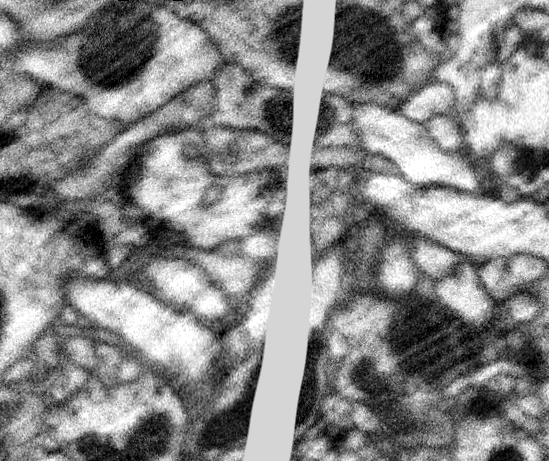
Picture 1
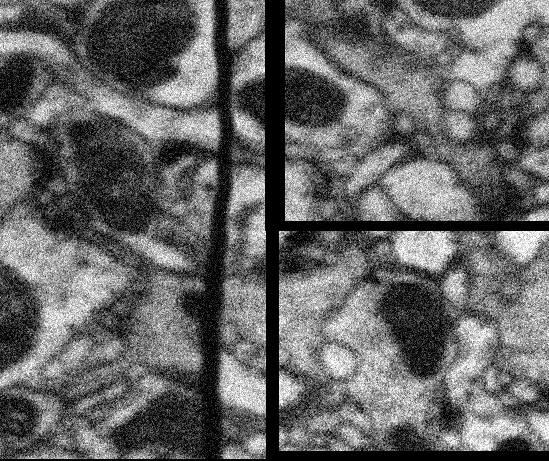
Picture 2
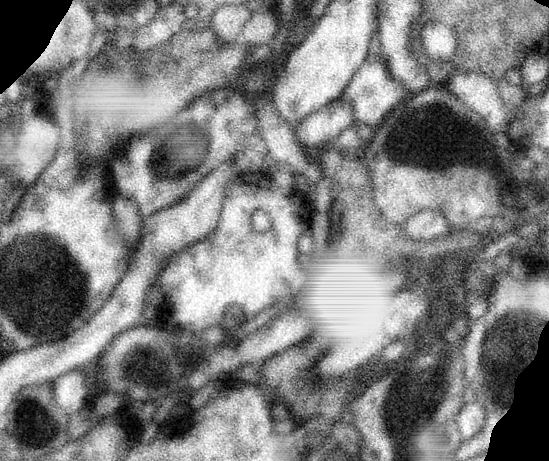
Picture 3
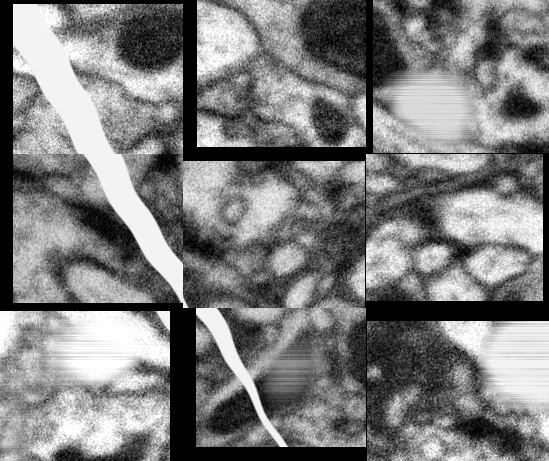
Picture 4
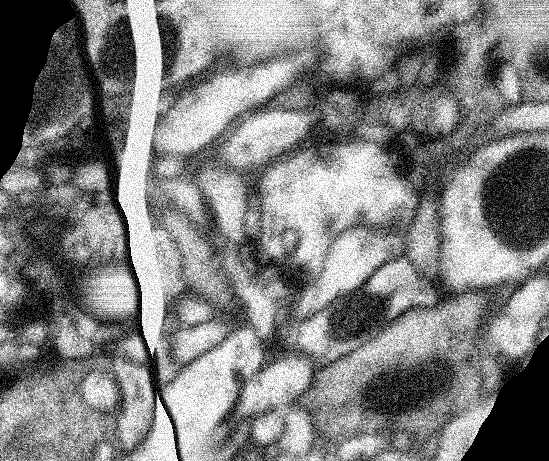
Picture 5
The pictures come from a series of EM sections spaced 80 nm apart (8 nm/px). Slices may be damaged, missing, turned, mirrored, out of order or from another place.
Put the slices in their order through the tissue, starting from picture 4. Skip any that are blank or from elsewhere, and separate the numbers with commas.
4, 1, 5, 3, 2

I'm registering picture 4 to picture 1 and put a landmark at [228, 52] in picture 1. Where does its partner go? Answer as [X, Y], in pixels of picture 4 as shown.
[273, 39]

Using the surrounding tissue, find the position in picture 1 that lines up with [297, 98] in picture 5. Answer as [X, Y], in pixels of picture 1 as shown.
[130, 277]

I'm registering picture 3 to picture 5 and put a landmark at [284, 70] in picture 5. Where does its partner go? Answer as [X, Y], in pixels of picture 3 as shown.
[290, 392]

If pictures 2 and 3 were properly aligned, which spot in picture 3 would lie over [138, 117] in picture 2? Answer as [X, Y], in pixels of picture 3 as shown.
[112, 316]

